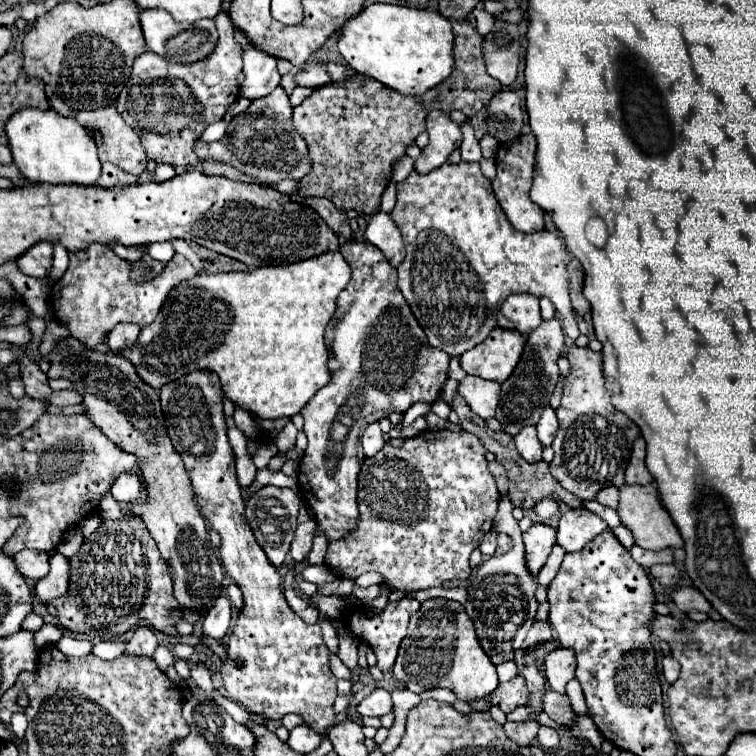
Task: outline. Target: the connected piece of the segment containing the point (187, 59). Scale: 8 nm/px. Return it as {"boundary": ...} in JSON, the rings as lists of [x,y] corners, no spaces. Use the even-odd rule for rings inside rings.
{"boundary":[[[142,10],[140,24],[142,24],[142,32],[146,38],[148,50],[152,50],[154,54],[158,54],[164,60],[174,62],[174,64],[192,64],[192,62],[204,60],[206,56],[212,54],[212,50],[218,44],[218,32],[216,32],[214,20],[198,20],[194,24],[174,22],[172,16],[164,10]],[[182,32],[186,32],[186,36],[180,36]]]}

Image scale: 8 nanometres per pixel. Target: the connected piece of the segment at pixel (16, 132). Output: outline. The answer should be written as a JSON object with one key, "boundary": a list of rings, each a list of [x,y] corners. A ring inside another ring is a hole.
{"boundary":[[[26,108],[24,112],[16,112],[14,116],[10,116],[10,120],[6,122],[6,134],[10,138],[10,150],[14,156],[14,164],[18,166],[20,174],[24,176],[24,180],[28,180],[30,184],[80,184],[80,186],[98,186],[98,178],[100,178],[100,160],[96,154],[96,144],[92,140],[92,136],[88,134],[88,130],[80,124],[76,124],[70,118],[64,118],[60,114],[56,114],[54,110],[42,112],[36,108]]]}

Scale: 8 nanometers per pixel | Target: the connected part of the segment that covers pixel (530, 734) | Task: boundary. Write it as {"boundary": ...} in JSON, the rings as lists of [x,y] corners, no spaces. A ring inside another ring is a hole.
{"boundary":[[[526,720],[526,722],[506,722],[504,724],[504,732],[510,740],[514,740],[520,746],[528,746],[534,742],[536,734],[538,734],[540,724],[536,720]]]}

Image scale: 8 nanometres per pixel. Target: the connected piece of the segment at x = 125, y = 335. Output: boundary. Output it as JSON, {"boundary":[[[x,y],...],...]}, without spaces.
{"boundary":[[[118,324],[110,334],[108,334],[108,346],[112,352],[120,354],[124,348],[130,348],[140,334],[140,326],[136,324]]]}

